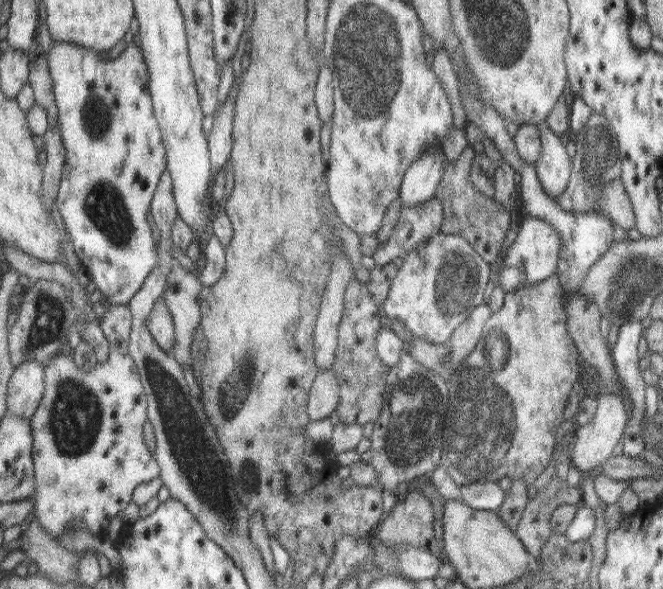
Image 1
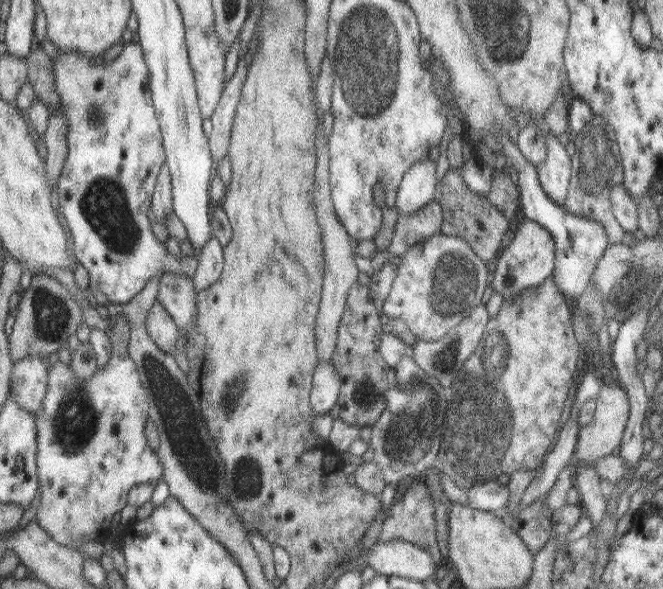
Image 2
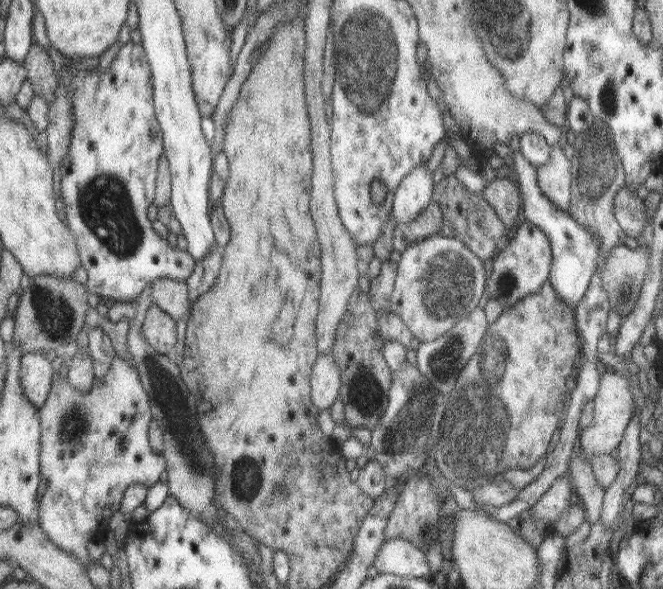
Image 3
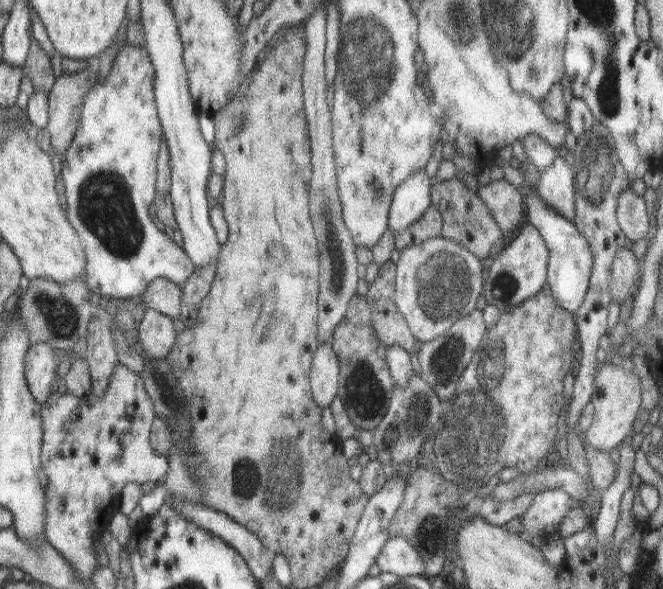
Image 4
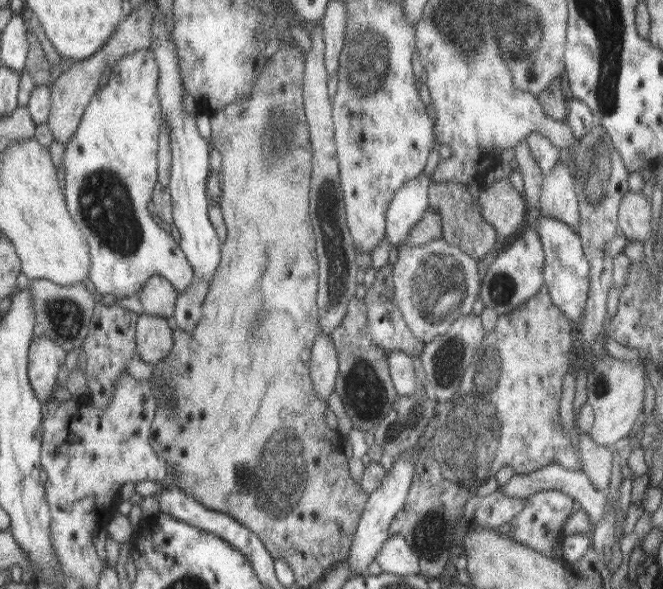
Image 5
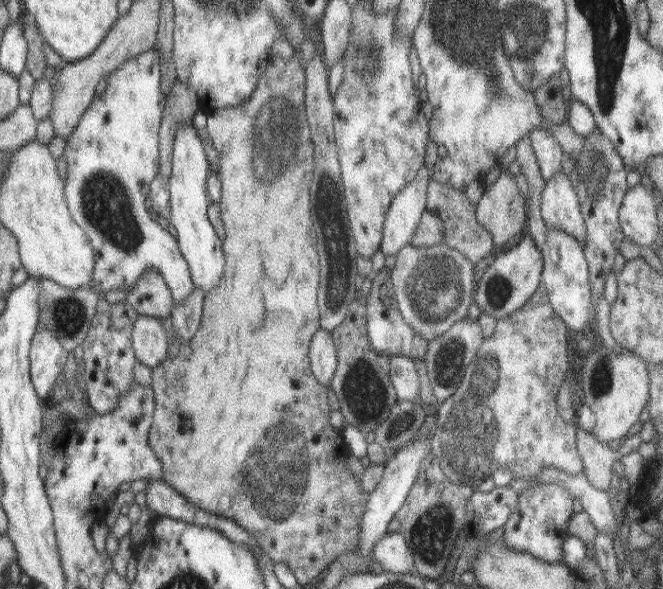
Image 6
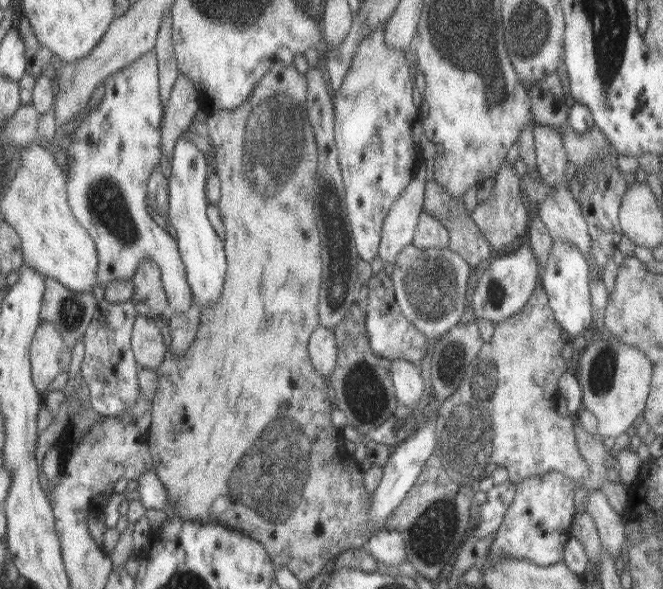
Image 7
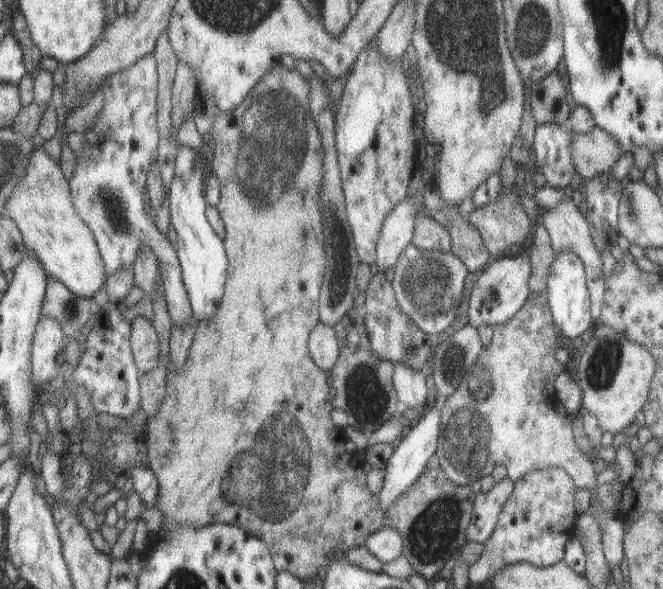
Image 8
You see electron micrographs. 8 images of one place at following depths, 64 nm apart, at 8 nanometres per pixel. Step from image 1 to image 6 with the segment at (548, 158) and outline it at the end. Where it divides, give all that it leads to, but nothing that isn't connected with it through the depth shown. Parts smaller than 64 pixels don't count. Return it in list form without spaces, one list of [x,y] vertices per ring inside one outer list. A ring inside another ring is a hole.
[[[559,170],[551,180],[545,182],[541,192],[541,216],[547,228],[559,228],[561,232],[569,232],[581,244],[585,244],[585,218],[581,214],[581,202],[577,190],[571,186],[569,176]]]

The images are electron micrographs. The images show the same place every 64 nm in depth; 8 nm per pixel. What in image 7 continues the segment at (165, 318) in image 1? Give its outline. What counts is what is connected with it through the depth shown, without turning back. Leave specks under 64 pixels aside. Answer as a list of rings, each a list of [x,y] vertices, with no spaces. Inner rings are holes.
[[[137,316],[131,332],[131,350],[141,368],[157,370],[169,358],[169,348],[163,344],[161,328],[149,316]]]

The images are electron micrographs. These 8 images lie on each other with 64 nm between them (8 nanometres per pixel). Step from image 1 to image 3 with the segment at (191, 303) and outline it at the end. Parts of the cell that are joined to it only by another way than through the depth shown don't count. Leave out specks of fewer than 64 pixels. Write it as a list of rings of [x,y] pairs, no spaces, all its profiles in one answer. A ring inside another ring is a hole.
[[[161,278],[151,284],[151,304],[161,308],[165,314],[175,318],[175,322],[191,316],[187,284],[173,278]]]

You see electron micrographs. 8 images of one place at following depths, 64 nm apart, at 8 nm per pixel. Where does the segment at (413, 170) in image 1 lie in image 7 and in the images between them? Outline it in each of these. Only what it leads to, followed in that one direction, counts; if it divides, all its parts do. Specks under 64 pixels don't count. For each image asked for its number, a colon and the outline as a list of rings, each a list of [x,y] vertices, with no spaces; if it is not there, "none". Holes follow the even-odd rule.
2: [[[423,160],[413,164],[405,174],[397,190],[397,208],[399,214],[413,214],[425,204],[435,200],[437,192],[437,164],[433,160]]]
3: [[[427,164],[413,168],[395,190],[395,202],[393,202],[393,216],[397,224],[407,224],[409,220],[415,220],[431,202],[433,202],[433,172],[427,170]]]
4: [[[419,170],[395,188],[391,194],[393,202],[389,208],[389,230],[401,234],[429,210],[433,204],[433,184],[433,178],[429,178],[425,170]]]
5: [[[423,172],[415,180],[403,184],[395,194],[393,200],[387,202],[387,224],[385,224],[385,238],[391,240],[393,248],[401,246],[401,240],[413,230],[413,226],[431,210],[431,194],[435,184]]]
6: [[[421,168],[419,174],[401,188],[389,206],[383,224],[383,242],[381,250],[389,254],[397,254],[399,248],[407,246],[421,224],[421,216],[429,210],[427,206],[427,188],[431,182],[431,170]]]
7: [[[421,164],[415,172],[415,178],[403,190],[403,194],[391,204],[381,232],[379,258],[385,262],[395,262],[399,252],[413,244],[417,224],[421,214],[425,212],[425,188],[431,180],[431,166]]]

